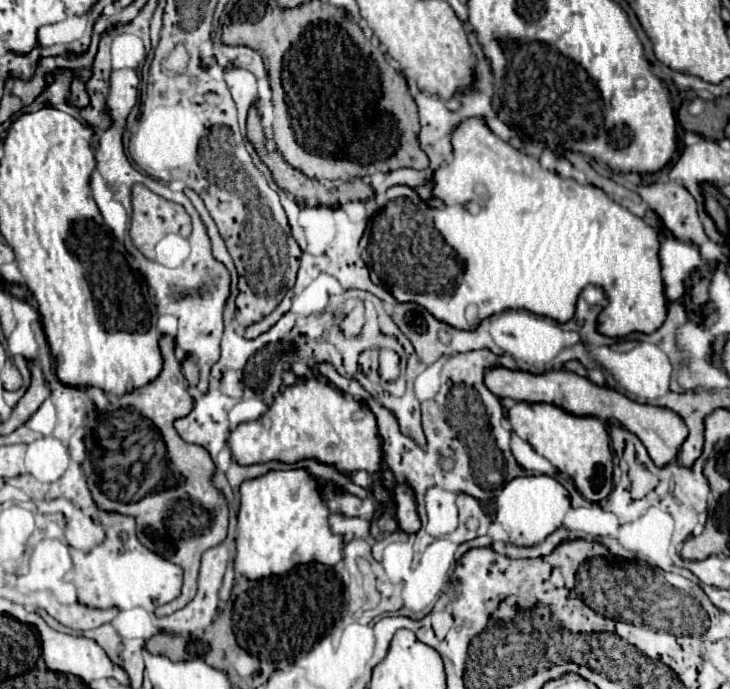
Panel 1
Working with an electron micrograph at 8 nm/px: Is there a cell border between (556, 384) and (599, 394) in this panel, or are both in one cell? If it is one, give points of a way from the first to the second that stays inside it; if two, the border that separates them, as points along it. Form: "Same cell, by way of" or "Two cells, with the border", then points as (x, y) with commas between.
Same cell, by way of (556, 382)

